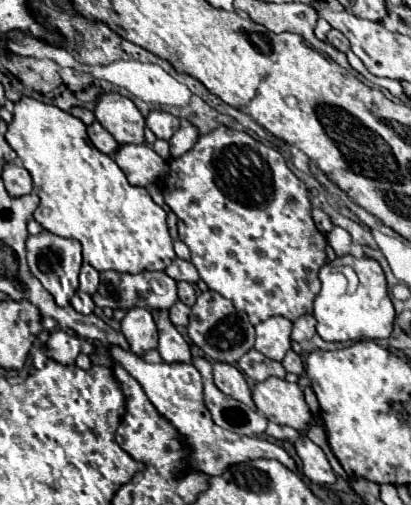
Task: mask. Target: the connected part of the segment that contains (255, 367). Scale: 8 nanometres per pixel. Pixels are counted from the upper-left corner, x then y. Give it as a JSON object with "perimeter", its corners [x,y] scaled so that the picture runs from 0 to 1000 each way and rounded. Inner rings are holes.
{"perimeter":[[[603,693],[584,713],[579,713],[579,729],[603,745],[613,749],[618,756],[642,756],[647,749],[657,745],[676,745],[676,749],[691,749],[696,745],[696,733],[681,717],[667,717],[667,713],[652,713],[647,705],[637,705],[628,693]]]}

